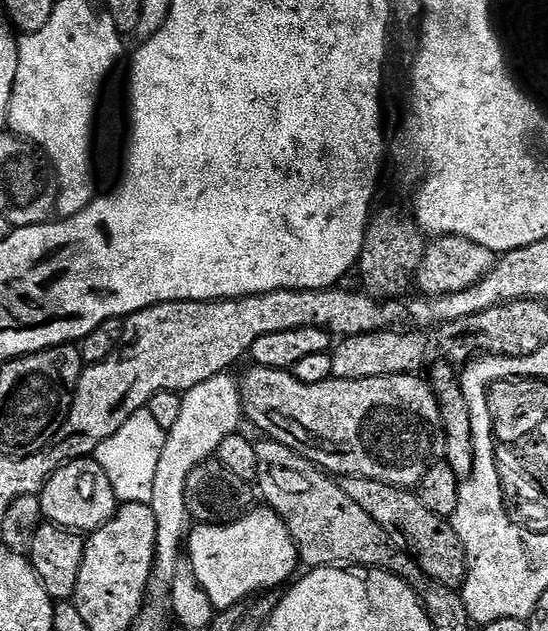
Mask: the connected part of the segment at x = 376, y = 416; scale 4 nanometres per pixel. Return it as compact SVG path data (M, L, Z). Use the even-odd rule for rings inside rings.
M256 364L250 365L250 370L245 375L240 375L241 383L241 409L244 417L249 418L262 430L266 439L283 444L295 452L299 452L309 462L320 466L322 470L333 476L341 478L366 478L367 480L379 480L383 484L392 486L404 486L406 488L420 487L423 476L435 465L436 462L442 461L445 457L445 433L443 432L443 420L439 412L437 397L433 394L433 389L429 386L428 381L412 374L388 375L385 378L375 379L337 379L330 378L323 384L303 384L290 371L276 370L275 368L263 368Z

